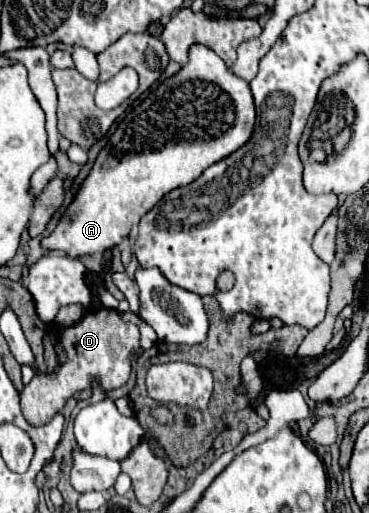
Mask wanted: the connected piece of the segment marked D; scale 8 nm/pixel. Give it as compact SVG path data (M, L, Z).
M103 308L65 328L61 334L61 344L67 352L67 362L59 366L57 374L53 376L33 376L33 380L21 392L21 410L31 424L49 422L75 392L93 390L93 382L99 382L99 388L103 390L123 386L131 374L131 360L139 350L139 328L131 322L123 322L115 310Z

